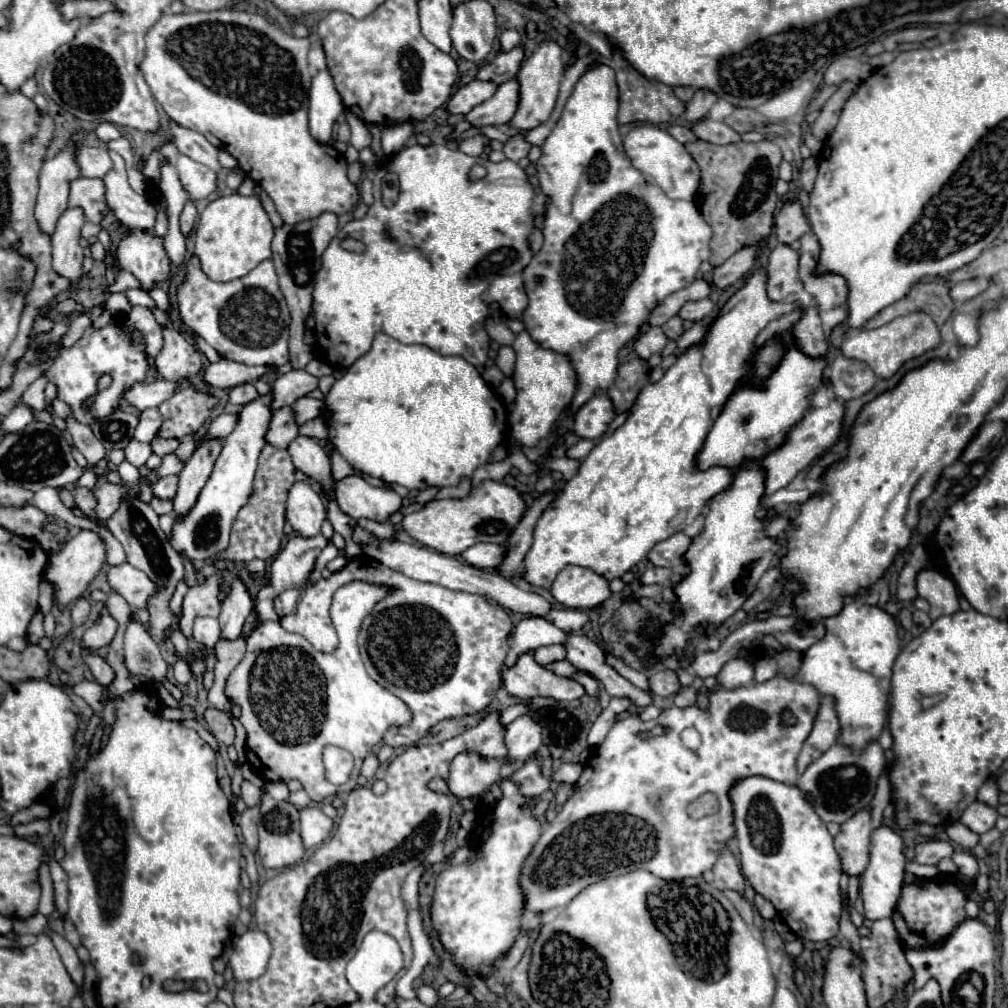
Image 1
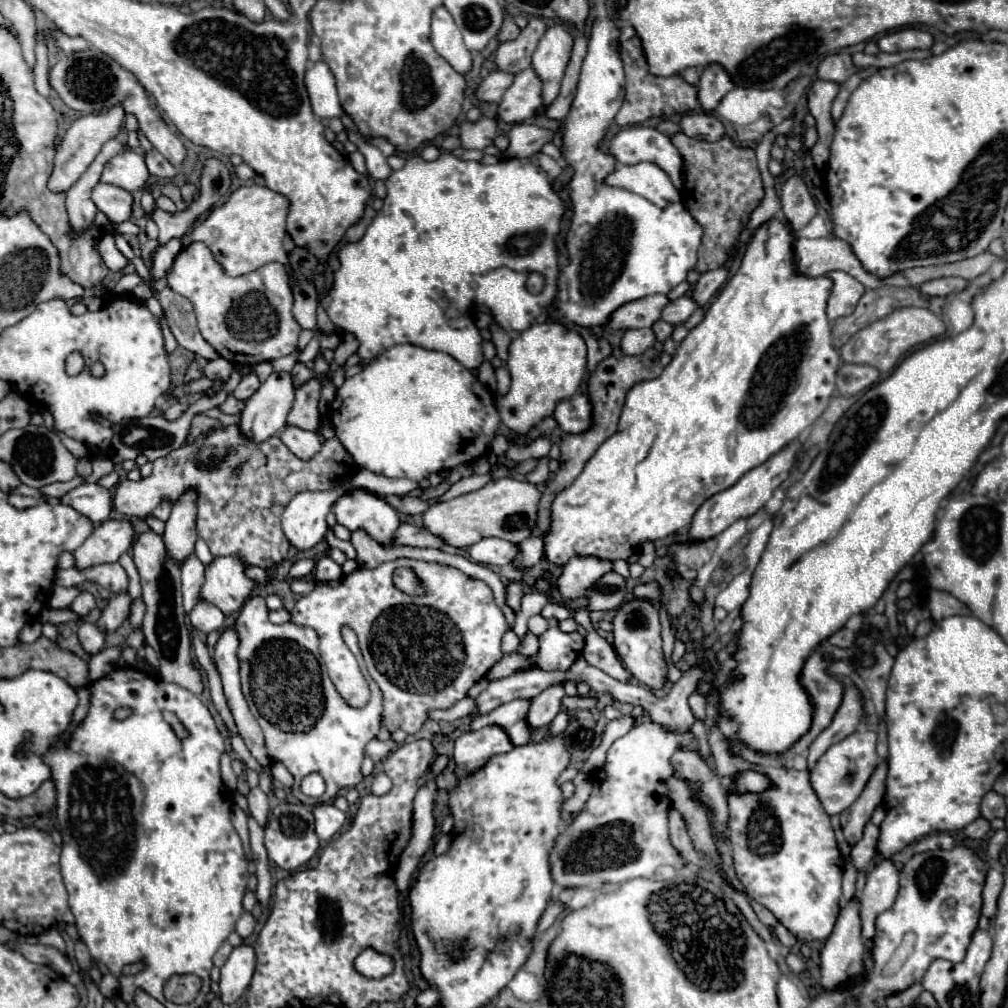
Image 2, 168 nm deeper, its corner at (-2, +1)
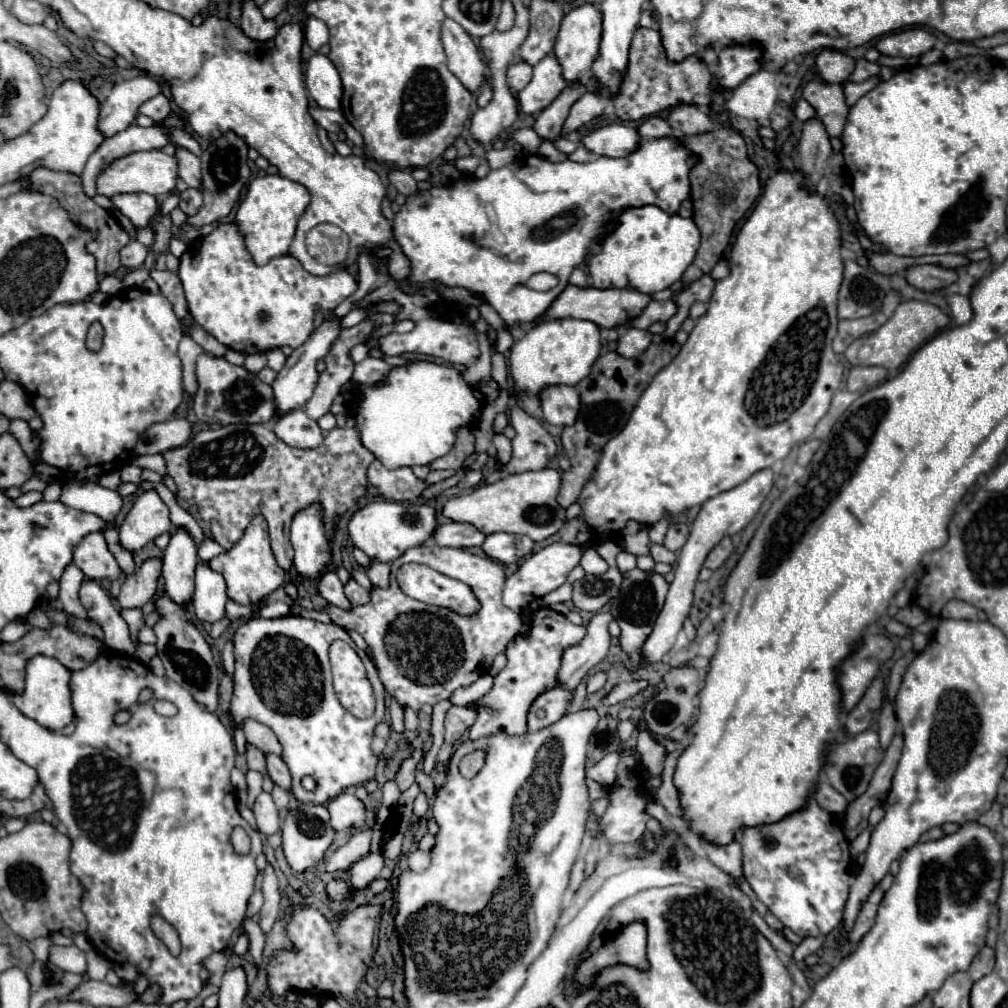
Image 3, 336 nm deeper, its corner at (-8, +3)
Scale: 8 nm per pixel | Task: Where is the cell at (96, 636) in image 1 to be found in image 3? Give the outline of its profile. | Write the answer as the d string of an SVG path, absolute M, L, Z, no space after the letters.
M153 557L141 563L141 567L125 579L119 593L119 605L123 609L129 607L143 607L147 601L151 601L159 589L159 577L161 577L161 557Z

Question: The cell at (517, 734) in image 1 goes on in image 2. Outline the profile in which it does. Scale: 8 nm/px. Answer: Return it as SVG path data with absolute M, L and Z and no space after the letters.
M555 685L553 689L545 689L545 693L537 695L531 701L531 707L527 711L527 725L531 727L531 731L539 731L541 727L547 727L555 715L561 711L561 697L565 695L563 685Z

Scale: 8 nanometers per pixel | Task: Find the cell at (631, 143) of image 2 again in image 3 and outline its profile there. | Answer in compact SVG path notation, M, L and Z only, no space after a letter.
M611 123L587 133L581 141L587 151L593 151L597 155L623 157L635 151L635 147L639 145L639 135L635 135L633 127Z

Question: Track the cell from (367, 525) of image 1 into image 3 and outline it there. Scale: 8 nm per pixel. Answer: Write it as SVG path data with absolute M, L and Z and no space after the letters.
M371 561L371 567L365 573L367 573L367 577L371 579L371 583L375 587L383 587L383 589L389 587L389 565Z

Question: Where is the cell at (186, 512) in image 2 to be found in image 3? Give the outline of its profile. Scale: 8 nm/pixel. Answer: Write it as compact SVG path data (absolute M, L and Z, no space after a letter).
M175 529L163 551L163 589L165 595L185 609L193 601L193 579L197 567L197 547L187 531Z

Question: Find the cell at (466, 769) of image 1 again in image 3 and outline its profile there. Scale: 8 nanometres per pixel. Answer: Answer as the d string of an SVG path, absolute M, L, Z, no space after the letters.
M539 607L531 615L529 631L525 635L517 635L507 645L507 651L505 651L507 665L495 675L491 691L485 693L481 699L469 703L479 707L475 723L469 729L469 739L493 735L495 731L511 731L511 735L523 735L527 731L527 713L533 701L541 693L555 689L559 685L557 671L561 667L563 647L571 647L579 643L583 635L585 635L583 625L573 625L565 615L549 607Z

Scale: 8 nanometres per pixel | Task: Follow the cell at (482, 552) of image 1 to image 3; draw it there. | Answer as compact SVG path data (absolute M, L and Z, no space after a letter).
M491 533L485 543L483 543L483 551L501 563L513 563L523 555L529 555L533 551L533 541L525 535L523 543L525 543L525 551L521 551L521 547L517 545L517 535L511 533Z

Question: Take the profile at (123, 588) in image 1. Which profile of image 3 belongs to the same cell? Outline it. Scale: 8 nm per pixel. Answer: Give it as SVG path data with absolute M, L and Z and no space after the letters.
M89 533L73 549L73 565L77 565L87 579L117 579L121 569L115 557L107 551L103 533Z

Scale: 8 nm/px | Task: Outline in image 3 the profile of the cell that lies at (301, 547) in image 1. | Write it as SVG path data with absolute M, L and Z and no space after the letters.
M445 523L435 529L435 543L443 547L479 547L485 541L481 533L471 523Z

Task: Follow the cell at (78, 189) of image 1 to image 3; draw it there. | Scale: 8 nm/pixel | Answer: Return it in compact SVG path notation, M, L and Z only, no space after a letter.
M131 193L131 195L115 195L115 199L111 199L113 205L127 215L137 227L145 227L149 225L155 215L159 213L159 205L157 199L153 195L147 193Z

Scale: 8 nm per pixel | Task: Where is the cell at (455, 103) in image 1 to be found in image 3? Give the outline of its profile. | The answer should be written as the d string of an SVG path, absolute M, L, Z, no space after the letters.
M519 61L515 65L509 67L507 71L507 83L513 91L521 91L529 81L531 81L531 75L533 75L533 67L525 61Z

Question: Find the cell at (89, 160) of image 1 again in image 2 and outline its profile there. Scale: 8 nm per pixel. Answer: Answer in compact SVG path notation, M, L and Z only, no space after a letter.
M127 149L113 159L105 163L105 169L101 173L103 183L111 183L117 187L123 187L125 191L137 191L143 185L147 185L149 171L145 167L143 155Z

